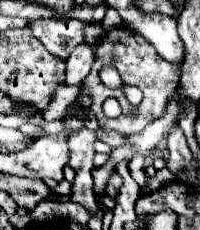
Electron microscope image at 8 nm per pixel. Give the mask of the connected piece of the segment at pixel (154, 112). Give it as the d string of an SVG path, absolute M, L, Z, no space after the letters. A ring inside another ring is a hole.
M120 27L120 29L112 29L104 35L104 39L100 41L98 45L98 57L92 65L92 71L88 75L88 91L94 91L94 113L98 115L98 123L102 127L108 127L108 129L114 129L122 135L134 135L134 133L140 133L148 121L154 121L158 119L164 111L166 111L166 105L172 101L172 95L176 93L176 85L178 85L178 73L172 71L172 65L168 65L168 61L164 61L156 49L136 31L132 29L126 29L126 27ZM104 65L110 65L114 67L118 73L120 73L120 79L122 79L122 85L134 85L138 87L144 97L142 97L142 103L136 107L136 115L132 113L134 107L130 105L130 101L126 99L124 91L122 89L108 89L104 87L104 83L100 81L100 69ZM108 97L114 97L120 101L120 107L122 107L122 115L116 117L116 119L108 119L102 111L102 103L108 99Z

